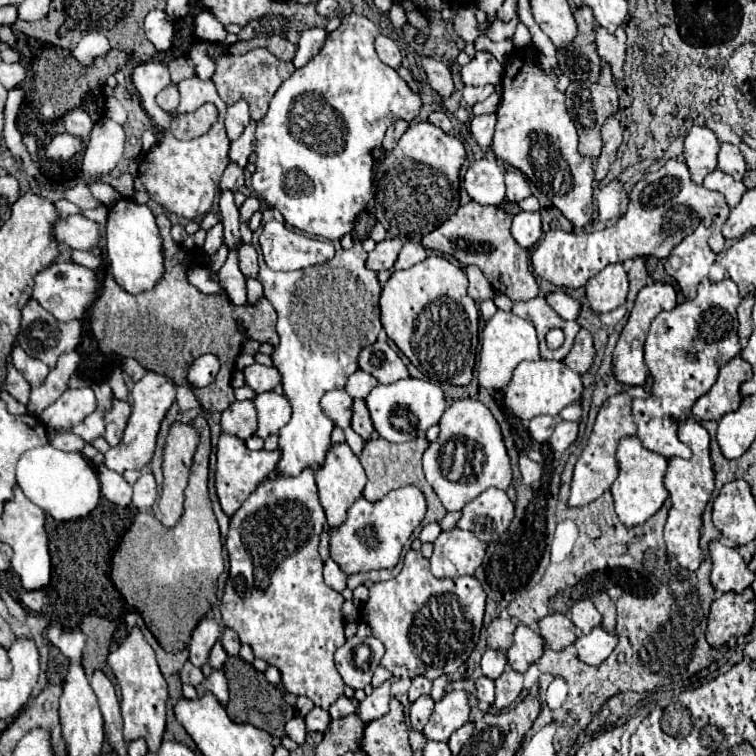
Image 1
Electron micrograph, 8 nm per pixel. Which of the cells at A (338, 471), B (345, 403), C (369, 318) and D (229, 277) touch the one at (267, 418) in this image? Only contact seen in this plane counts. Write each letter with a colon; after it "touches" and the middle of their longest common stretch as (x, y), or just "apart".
A: apart
B: apart
C: touches (289, 406)
D: apart

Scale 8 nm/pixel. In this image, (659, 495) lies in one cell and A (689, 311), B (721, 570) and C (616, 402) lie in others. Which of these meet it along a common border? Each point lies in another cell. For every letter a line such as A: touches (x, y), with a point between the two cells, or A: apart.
A: touches (649, 449)
B: apart
C: touches (616, 460)

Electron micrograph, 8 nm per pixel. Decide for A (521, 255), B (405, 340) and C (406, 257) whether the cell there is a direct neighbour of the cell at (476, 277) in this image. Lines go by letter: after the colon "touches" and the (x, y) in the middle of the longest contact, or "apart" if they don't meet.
A: touches (483, 274)
B: touches (468, 286)
C: apart

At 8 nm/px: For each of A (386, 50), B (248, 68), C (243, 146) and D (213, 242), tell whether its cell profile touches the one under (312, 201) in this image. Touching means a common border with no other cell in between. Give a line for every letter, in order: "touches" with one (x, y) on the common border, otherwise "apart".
A: touches (379, 57)
B: touches (275, 93)
C: touches (254, 136)
D: apart

